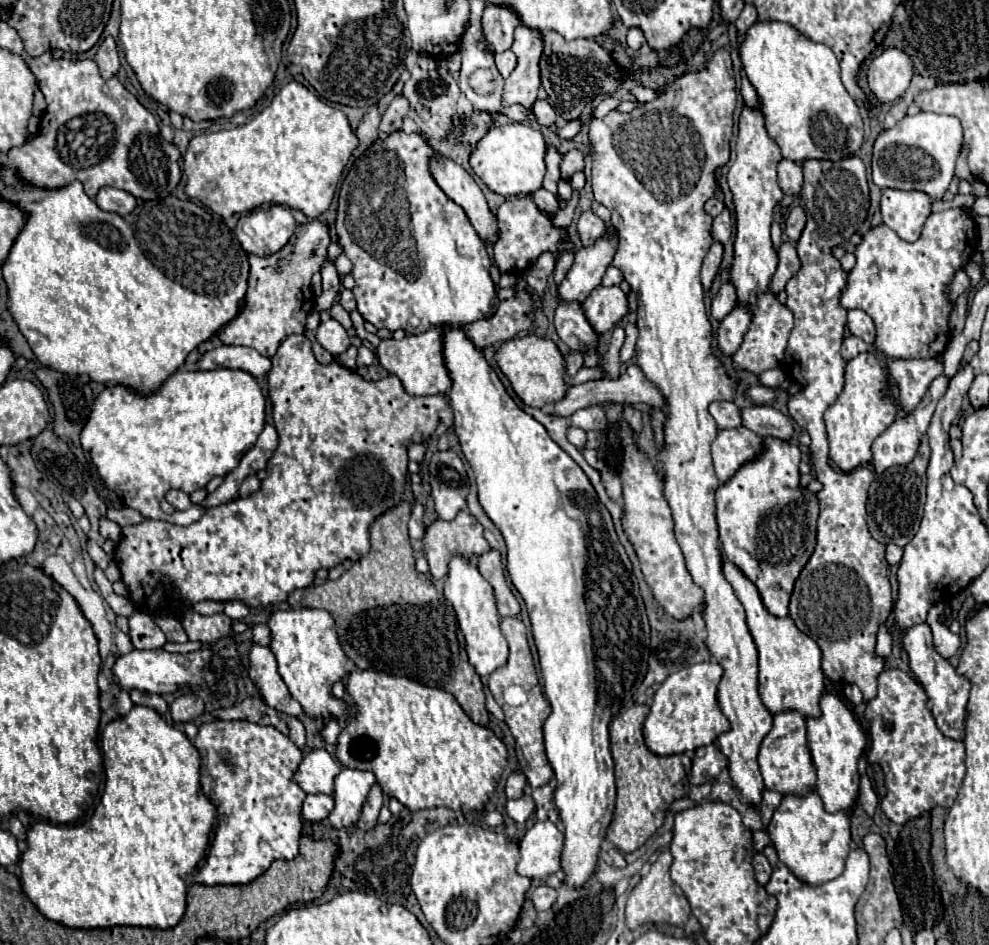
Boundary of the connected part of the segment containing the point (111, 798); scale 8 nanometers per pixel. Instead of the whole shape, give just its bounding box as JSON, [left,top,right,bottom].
[20,706,216,928]

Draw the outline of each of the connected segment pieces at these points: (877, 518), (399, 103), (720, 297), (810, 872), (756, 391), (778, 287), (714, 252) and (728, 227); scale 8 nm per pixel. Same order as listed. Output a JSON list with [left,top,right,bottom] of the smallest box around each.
[[868,438,930,548],[380,94,408,134],[712,282,736,320],[766,792,850,886],[748,386,774,404],[770,242,800,294],[700,246,722,292],[712,208,732,242]]

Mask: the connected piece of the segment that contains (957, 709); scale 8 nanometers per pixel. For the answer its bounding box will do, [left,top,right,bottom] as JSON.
[904,622,970,740]

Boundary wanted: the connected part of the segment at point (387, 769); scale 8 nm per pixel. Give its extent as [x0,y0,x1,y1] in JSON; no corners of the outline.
[336,670,508,812]

